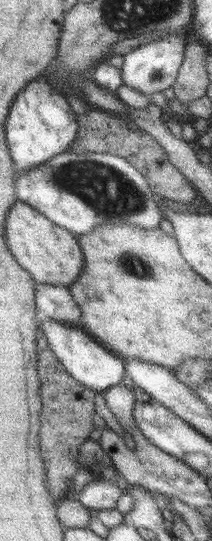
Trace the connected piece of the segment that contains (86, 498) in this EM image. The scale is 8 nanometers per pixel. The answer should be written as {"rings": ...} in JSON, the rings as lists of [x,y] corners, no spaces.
{"rings":[[[95,480],[82,491],[80,502],[96,510],[117,509],[122,495],[122,487],[112,481]]]}

